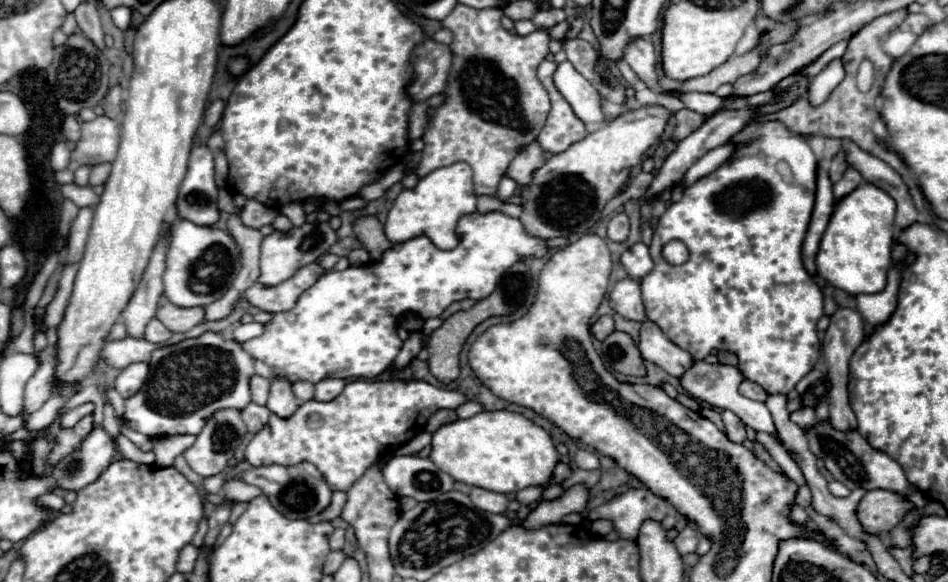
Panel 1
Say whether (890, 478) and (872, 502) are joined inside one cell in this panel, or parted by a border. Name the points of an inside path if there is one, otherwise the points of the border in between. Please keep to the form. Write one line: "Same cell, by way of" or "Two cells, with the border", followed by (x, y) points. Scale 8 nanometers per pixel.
Two cells, with the border (867, 491), (883, 488), (891, 490), (892, 492), (899, 492), (900, 494), (906, 495), (915, 504), (915, 509)

